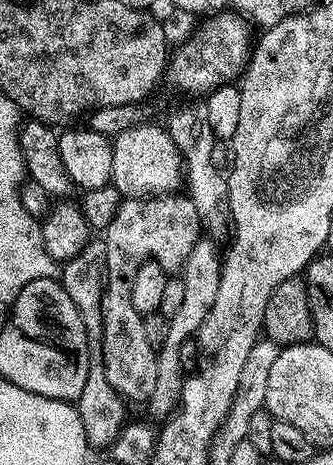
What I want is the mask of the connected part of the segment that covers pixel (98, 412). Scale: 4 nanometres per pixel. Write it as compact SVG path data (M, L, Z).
M93 237L88 240L86 249L78 253L68 263L63 264L58 275L58 282L70 293L70 301L74 301L74 309L82 317L82 325L86 325L88 338L89 371L86 373L86 385L82 388L80 398L74 406L82 417L82 429L86 429L86 441L89 448L111 448L125 427L124 406L126 400L117 391L114 384L106 377L105 352L102 350L104 341L104 318L102 317L102 297L104 296L104 274L106 273L106 245L103 238Z

